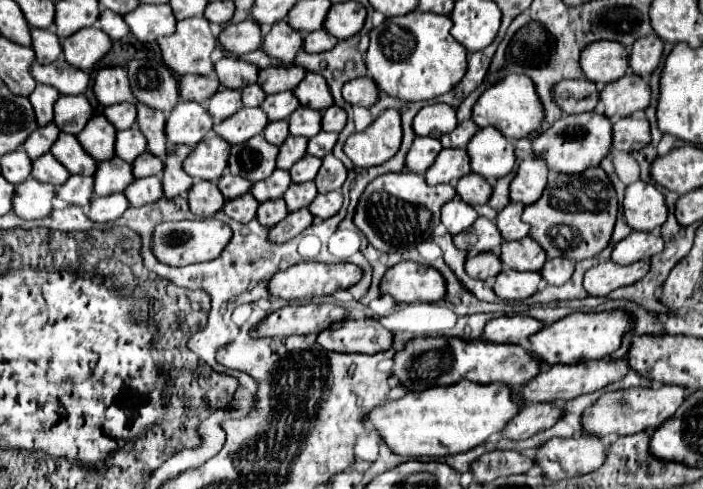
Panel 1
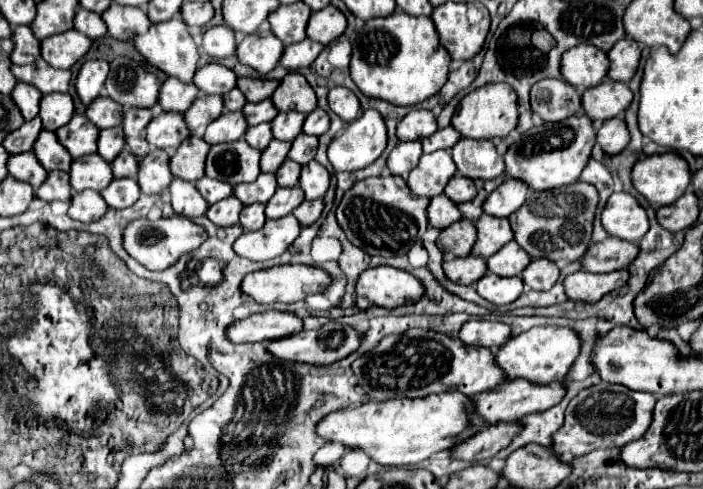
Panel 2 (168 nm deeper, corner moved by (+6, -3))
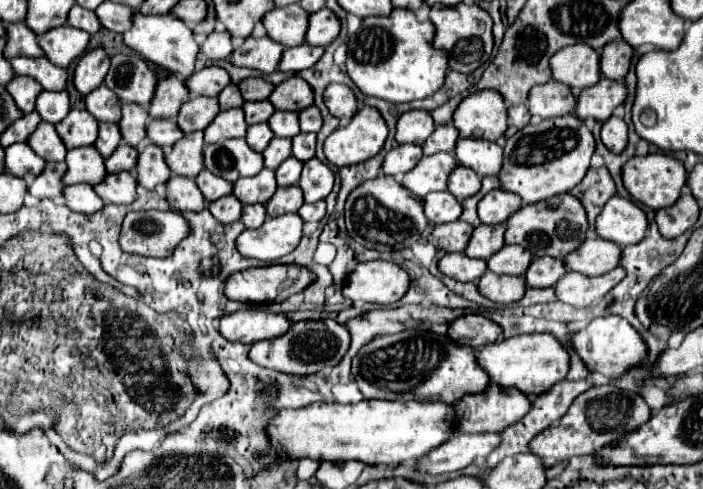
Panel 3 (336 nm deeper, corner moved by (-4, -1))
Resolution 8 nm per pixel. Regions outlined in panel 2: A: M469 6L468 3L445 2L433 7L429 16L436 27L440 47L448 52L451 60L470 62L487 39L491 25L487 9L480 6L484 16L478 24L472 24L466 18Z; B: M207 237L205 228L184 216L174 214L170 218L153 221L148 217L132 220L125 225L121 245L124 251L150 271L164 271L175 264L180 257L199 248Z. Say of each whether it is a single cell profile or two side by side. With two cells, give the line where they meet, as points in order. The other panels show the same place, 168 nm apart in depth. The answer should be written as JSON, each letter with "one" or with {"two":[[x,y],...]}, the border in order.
{"A":"one","B":"one"}

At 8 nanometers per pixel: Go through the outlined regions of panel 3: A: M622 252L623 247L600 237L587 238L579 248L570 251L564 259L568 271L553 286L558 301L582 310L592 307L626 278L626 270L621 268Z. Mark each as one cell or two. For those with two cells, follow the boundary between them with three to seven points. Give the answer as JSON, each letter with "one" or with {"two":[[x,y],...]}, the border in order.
{"A":{"two":[[620,267],[594,276],[568,270]]}}

